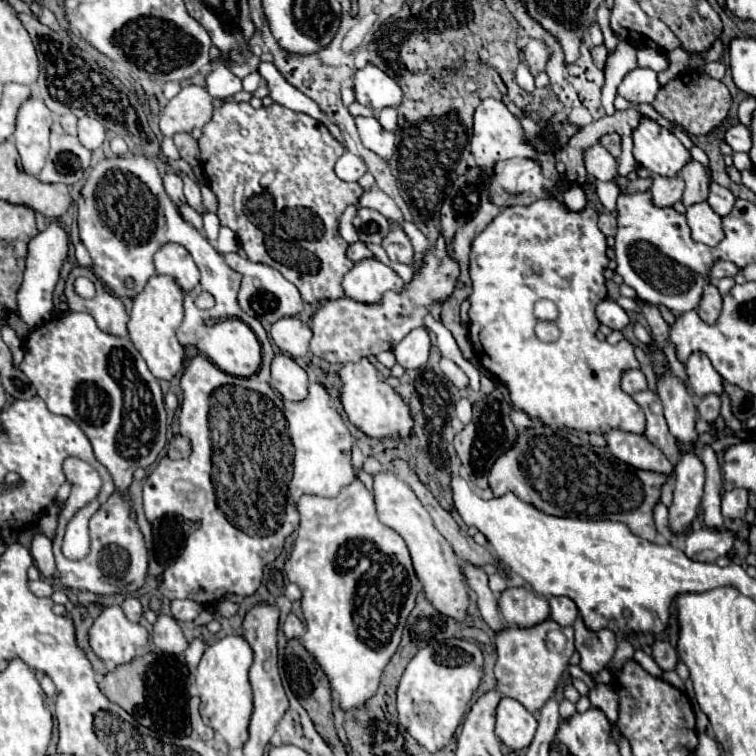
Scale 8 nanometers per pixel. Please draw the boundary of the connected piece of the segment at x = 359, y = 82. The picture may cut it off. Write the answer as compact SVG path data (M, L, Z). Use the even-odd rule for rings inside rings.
M367 64L363 70L359 70L353 78L355 82L355 96L357 102L363 106L371 106L375 112L383 110L385 106L399 106L403 92L395 80L391 80L385 72L381 72L377 66Z

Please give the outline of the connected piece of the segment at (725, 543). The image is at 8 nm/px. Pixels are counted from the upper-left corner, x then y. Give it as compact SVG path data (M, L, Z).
M699 528L687 536L685 554L697 562L715 562L733 548L733 540L735 536L727 530Z

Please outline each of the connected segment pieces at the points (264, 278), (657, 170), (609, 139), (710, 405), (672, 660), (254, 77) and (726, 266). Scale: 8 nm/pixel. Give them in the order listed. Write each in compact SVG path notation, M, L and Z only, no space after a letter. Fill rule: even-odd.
M229 253L225 256L225 262L231 270L239 272L243 276L241 280L241 290L239 290L239 306L243 312L247 312L249 316L257 318L263 326L271 326L273 322L287 318L287 316L297 316L303 310L303 300L299 290L285 280L279 270L271 268L271 266L263 266L257 262L251 262L247 258L241 258L237 253Z
M643 118L633 132L633 142L633 156L637 164L645 166L653 174L675 178L681 168L691 162L691 154L679 142L679 138L651 118Z
M605 134L605 136L601 136L599 138L599 144L605 148L605 150L609 150L616 159L619 159L621 156L621 138L617 136L617 134Z
M709 394L707 398L703 398L697 406L699 410L699 418L705 422L715 422L719 416L719 408L721 408L721 400L715 394Z
M655 642L653 644L653 660L661 670L675 670L677 664L677 652L671 648L669 642Z
M255 71L249 75L247 75L242 80L243 90L247 92L254 92L261 84L263 84L264 80L259 75L258 71Z
M717 260L717 262L713 262L713 266L711 266L711 270L709 270L709 278L711 278L713 282L717 282L717 280L721 280L721 278L725 278L725 276L735 276L737 272L739 272L739 268L737 268L733 262Z

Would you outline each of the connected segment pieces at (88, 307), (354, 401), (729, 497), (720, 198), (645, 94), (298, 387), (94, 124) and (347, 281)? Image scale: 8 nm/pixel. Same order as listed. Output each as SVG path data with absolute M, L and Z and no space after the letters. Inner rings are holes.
M75 266L69 274L69 280L65 284L65 296L67 296L67 306L71 312L87 312L95 318L99 330L113 334L113 336L127 336L127 322L129 316L125 312L125 306L119 298L115 298L111 292L107 292L107 288L103 286L103 282L99 282L99 278L95 278L95 274L89 268L81 268ZM79 276L87 276L93 284L95 284L95 298L81 298L75 288L73 282Z
M363 358L355 364L353 362L343 364L339 376L343 380L343 388L341 388L343 408L349 416L349 420L359 430L363 430L371 438L383 438L383 436L405 438L411 434L411 416L409 416L407 402L403 402L401 396L395 394L395 390L383 382L379 372L373 368L373 364L369 364L367 358Z
M735 488L735 490L729 490L723 494L723 516L727 520L743 520L745 518L745 512L749 508L749 502L747 502L747 490L743 488Z
M713 182L707 202L709 202L709 206L713 208L715 214L719 214L721 218L725 218L731 212L731 208L735 204L735 198L733 198L733 194L727 188L723 188L723 186L719 186L719 184Z
M635 68L629 72L617 88L617 94L629 100L631 104L651 104L655 94L659 92L657 72L647 68Z
M279 354L271 364L271 386L279 390L285 400L305 400L307 398L307 374L305 370L287 354Z
M79 118L77 138L87 150L97 150L105 140L105 128L97 118Z
M375 258L375 260L357 262L343 278L343 290L345 296L355 302L377 304L381 302L385 292L389 290L401 292L403 282L389 266L381 264Z

